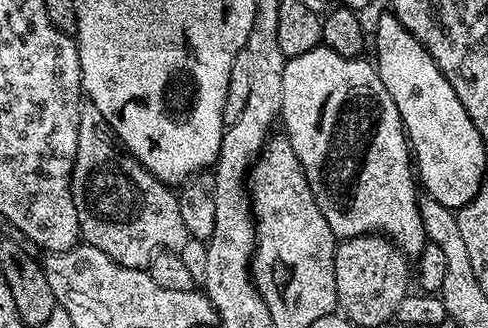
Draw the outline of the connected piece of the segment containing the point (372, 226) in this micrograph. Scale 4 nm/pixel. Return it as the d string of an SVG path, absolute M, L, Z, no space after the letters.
M323 44L310 52L302 52L302 56L287 59L282 76L282 126L288 129L286 137L310 184L310 192L337 239L360 238L364 234L387 236L397 250L408 256L419 256L424 251L426 235L408 135L375 65L364 61L363 57L338 56L338 52Z

